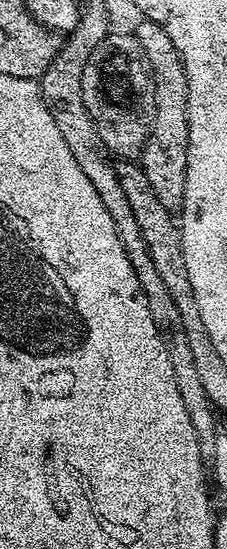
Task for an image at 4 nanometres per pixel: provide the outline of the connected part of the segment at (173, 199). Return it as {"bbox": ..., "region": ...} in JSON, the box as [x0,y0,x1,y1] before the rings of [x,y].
{"bbox":[134,19,188,214],"region":[[[141,19],[134,29],[138,46],[146,54],[152,67],[154,78],[154,122],[150,134],[144,143],[144,151],[138,157],[138,163],[146,170],[146,179],[154,189],[154,194],[174,214],[183,208],[188,187],[186,186],[186,158],[188,157],[188,83],[178,46],[170,42],[166,30],[158,22]]]}

